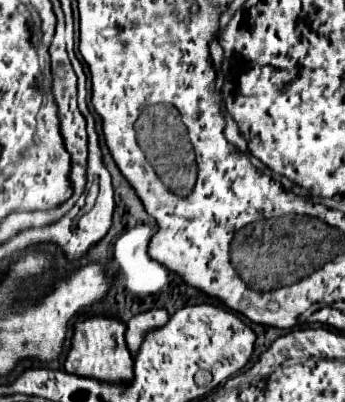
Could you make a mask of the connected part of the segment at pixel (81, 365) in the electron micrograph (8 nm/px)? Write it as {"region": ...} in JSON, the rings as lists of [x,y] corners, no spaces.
{"region":[[[80,317],[76,327],[74,327],[72,349],[68,351],[64,371],[66,373],[78,373],[80,377],[100,379],[100,381],[110,383],[110,385],[132,383],[134,363],[132,363],[132,357],[128,353],[126,341],[124,341],[124,331],[126,331],[124,323],[116,321],[116,319],[106,319],[106,317],[86,319],[86,317]]]}

